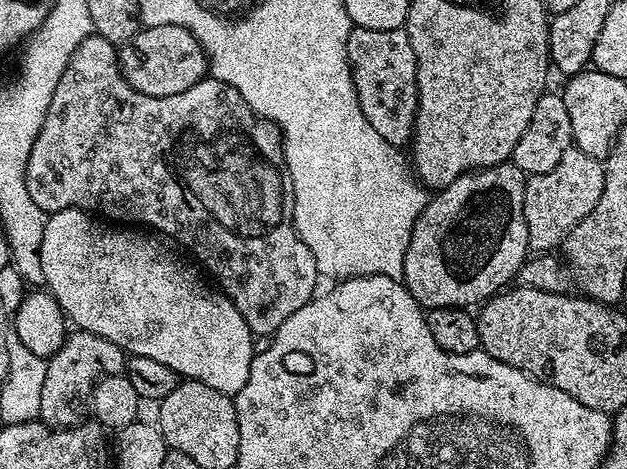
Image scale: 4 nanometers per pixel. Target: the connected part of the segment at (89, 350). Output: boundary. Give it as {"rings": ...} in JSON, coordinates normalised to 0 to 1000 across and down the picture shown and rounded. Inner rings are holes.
{"rings":[[[124,701],[107,716],[100,736],[73,770],[70,825],[64,825],[64,876],[67,904],[88,915],[108,915],[132,896],[124,870],[131,853],[145,844],[147,832],[166,800],[195,800],[201,791],[204,757],[185,731],[159,714]]]}

